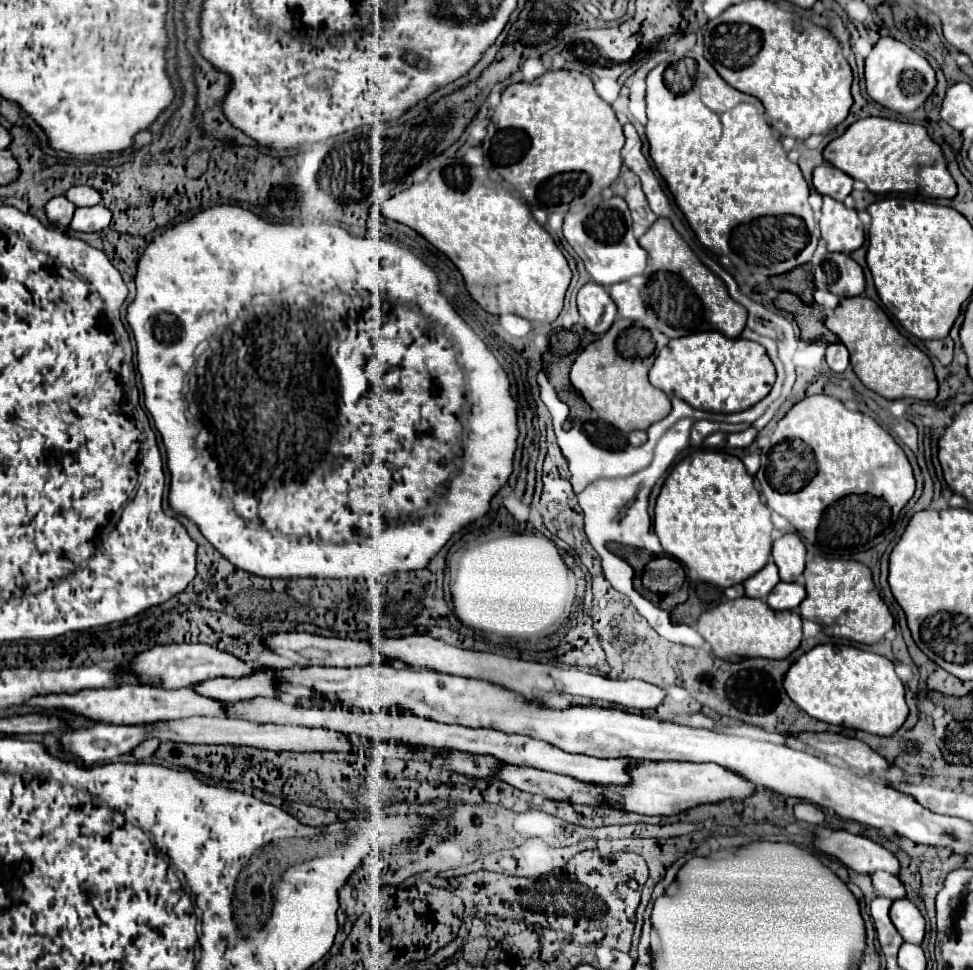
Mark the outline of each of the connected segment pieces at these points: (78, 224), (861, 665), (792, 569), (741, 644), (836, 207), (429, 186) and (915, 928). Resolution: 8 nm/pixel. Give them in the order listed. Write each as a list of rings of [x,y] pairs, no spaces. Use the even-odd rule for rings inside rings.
[[[96,204],[90,208],[76,208],[70,228],[80,232],[98,232],[108,228],[110,218],[112,218],[112,212],[102,204]]]
[[[820,644],[808,650],[788,668],[782,684],[796,706],[800,706],[808,716],[828,724],[842,724],[878,736],[892,736],[908,716],[904,684],[896,676],[894,664],[880,654],[852,646]]]
[[[784,534],[772,544],[772,556],[780,570],[782,582],[796,582],[804,572],[806,548],[798,534]]]
[[[742,596],[736,600],[726,600],[726,602],[718,604],[716,608],[706,610],[698,618],[698,632],[706,642],[710,642],[712,652],[718,658],[726,660],[730,656],[740,656],[740,658],[782,660],[800,646],[802,618],[794,610],[776,612],[764,600]]]
[[[828,196],[824,198],[824,204],[822,204],[820,234],[822,234],[822,240],[826,242],[826,248],[830,252],[854,252],[864,242],[864,228],[862,228],[862,222],[860,222],[856,210],[846,208],[842,202],[838,202],[834,198],[828,198]]]
[[[446,158],[424,182],[412,184],[408,190],[380,202],[378,210],[384,218],[414,228],[434,248],[446,254],[464,276],[472,300],[486,312],[498,316],[516,314],[530,322],[554,322],[562,312],[564,294],[572,278],[566,258],[556,248],[552,236],[532,218],[528,204],[514,198],[498,182],[490,180],[484,166],[468,166],[460,158]]]
[[[900,898],[892,902],[890,920],[906,942],[920,944],[924,940],[924,918],[908,898]]]

